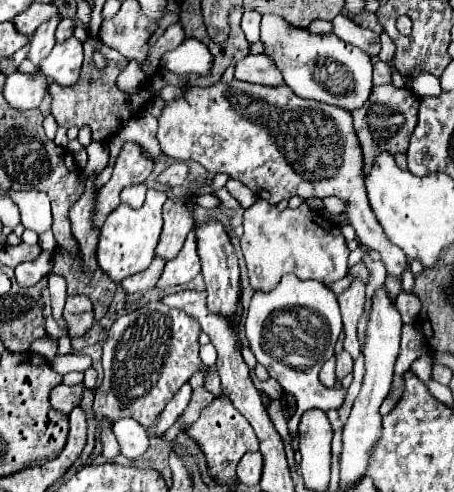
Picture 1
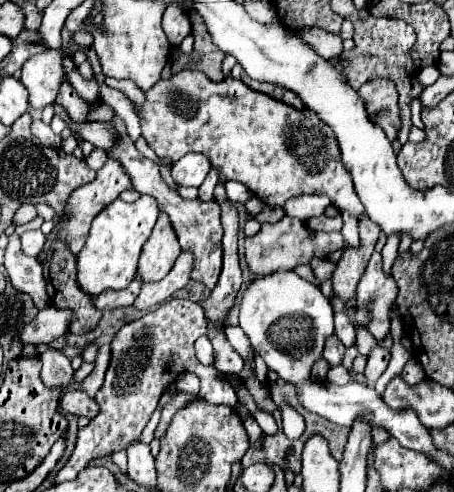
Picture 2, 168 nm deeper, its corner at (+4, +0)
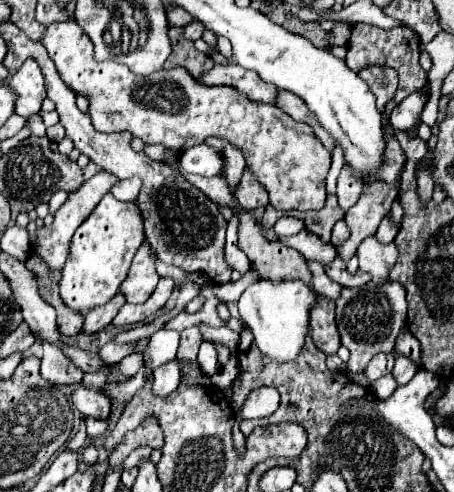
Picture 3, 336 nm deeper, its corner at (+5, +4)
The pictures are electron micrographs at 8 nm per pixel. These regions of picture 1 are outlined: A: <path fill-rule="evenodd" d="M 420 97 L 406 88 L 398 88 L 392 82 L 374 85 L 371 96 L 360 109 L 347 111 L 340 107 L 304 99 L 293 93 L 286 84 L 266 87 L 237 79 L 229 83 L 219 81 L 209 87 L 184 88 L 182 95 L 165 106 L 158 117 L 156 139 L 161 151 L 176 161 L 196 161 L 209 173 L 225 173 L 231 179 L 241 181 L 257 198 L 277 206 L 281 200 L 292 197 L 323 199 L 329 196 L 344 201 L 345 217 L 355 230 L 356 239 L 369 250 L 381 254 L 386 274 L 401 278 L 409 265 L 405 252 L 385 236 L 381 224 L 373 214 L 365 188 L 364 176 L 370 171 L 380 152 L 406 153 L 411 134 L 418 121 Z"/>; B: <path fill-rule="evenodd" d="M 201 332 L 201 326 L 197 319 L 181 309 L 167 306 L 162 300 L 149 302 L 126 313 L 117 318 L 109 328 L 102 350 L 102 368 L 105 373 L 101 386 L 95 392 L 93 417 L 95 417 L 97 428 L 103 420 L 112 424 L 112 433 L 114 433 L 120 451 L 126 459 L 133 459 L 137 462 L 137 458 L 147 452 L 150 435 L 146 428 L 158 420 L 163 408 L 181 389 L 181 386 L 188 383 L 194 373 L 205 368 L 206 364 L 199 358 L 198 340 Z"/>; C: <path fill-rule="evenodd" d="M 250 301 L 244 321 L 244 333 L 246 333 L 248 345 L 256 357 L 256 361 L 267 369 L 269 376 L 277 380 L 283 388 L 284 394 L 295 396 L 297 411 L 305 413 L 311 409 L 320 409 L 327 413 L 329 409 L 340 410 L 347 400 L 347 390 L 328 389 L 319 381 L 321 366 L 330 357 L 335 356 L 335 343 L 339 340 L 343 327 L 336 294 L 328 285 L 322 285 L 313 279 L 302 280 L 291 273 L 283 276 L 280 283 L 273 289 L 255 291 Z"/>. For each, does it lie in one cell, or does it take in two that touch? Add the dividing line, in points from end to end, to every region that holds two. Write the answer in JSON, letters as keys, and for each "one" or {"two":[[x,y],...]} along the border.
{"A":{"two":[[350,112],[353,128],[361,147],[363,170],[365,172]]},"B":{"two":[[111,423],[118,418],[132,417],[145,428]]},"C":"one"}

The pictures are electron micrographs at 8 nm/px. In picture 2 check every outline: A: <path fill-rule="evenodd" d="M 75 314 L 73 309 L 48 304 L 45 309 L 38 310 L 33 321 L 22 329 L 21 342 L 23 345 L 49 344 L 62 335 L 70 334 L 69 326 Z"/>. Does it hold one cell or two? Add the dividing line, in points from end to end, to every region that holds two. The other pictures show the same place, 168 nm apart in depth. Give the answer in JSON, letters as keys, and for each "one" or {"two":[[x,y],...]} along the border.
{"A":"one"}

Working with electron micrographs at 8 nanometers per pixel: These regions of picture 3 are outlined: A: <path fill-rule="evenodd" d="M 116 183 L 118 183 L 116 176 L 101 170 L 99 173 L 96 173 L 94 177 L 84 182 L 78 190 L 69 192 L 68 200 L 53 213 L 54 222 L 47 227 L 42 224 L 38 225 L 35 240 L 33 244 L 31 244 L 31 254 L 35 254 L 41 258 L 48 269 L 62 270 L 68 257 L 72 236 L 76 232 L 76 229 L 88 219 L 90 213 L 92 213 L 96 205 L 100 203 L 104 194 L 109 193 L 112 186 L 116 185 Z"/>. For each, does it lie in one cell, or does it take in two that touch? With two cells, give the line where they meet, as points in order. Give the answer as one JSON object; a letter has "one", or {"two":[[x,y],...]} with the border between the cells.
{"A":"one"}

